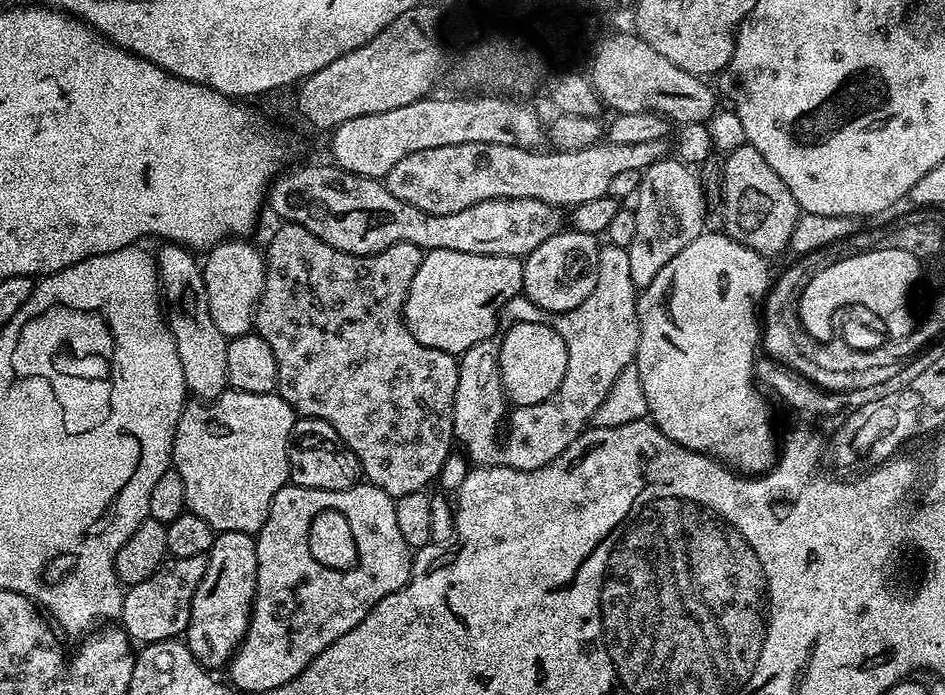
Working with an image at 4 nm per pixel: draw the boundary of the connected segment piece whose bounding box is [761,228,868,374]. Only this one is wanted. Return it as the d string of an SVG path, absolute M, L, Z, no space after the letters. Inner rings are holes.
M868 228L858 230L853 236L845 236L838 242L828 243L824 247L799 255L797 261L779 276L777 282L775 279L771 283L762 305L761 327L761 347L763 351L766 350L765 355L769 359L795 372L806 370L808 374L816 374L816 370L822 370L822 352L846 352L840 346L840 340L818 341L806 331L801 324L799 301L802 290L810 284L810 280L824 271L824 264L832 266L836 262L864 253L868 253ZM784 316L788 316L788 324L784 324Z

